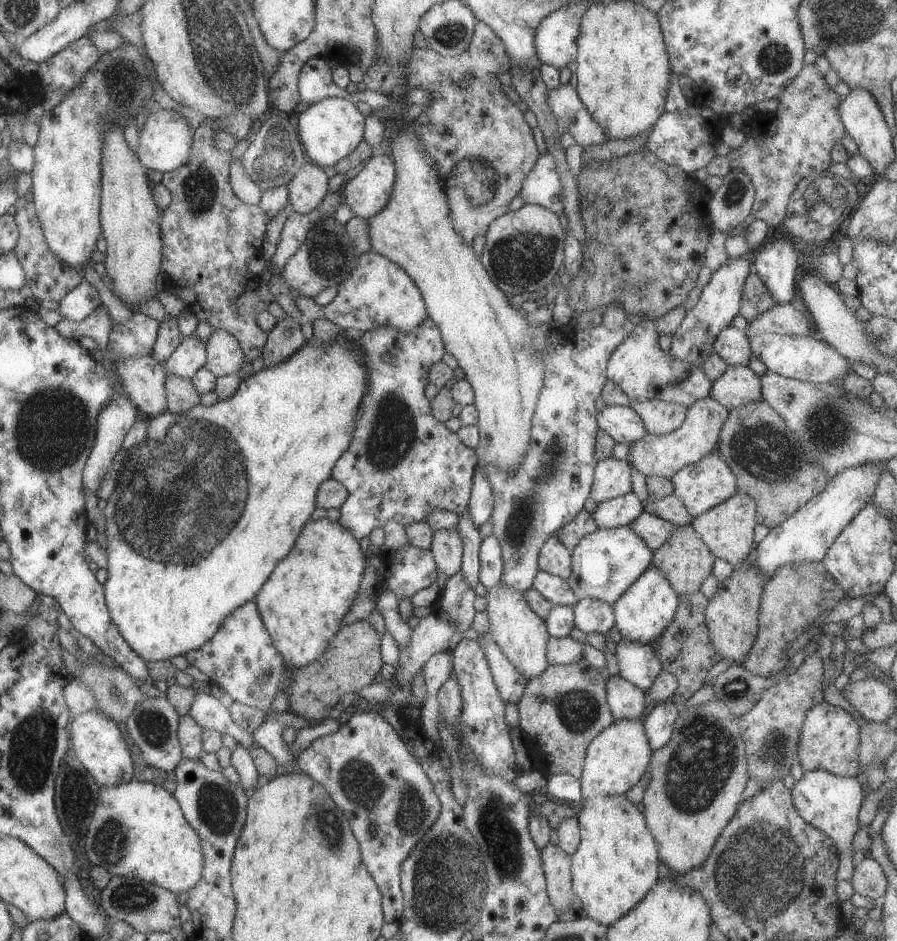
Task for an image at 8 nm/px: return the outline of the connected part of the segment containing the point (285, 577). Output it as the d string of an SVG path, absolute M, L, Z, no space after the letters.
M326 516L307 521L295 539L293 548L284 556L264 580L253 601L263 626L271 637L272 645L282 656L286 667L294 669L314 661L339 630L341 620L351 606L359 590L359 582L365 570L364 554L358 540L339 524Z

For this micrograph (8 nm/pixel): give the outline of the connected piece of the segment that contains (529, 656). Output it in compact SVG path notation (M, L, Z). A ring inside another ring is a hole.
M499 584L486 590L485 614L488 618L488 630L493 640L499 645L501 652L511 664L529 680L537 676L548 665L546 661L546 644L550 639L545 621L531 610L524 592Z

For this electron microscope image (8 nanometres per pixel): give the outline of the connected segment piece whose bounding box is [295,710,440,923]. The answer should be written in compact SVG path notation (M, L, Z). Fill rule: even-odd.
M352 711L352 716L346 724L337 729L337 732L313 740L296 758L295 766L324 786L331 800L347 818L350 831L360 848L361 862L379 889L384 922L397 923L404 907L400 889L400 864L413 845L433 824L440 811L433 785L418 763L417 755L411 752L403 738L396 734L377 712Z

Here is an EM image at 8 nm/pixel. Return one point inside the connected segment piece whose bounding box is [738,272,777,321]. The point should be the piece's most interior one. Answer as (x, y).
(755, 299)

